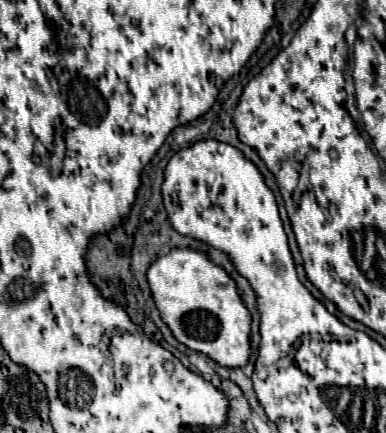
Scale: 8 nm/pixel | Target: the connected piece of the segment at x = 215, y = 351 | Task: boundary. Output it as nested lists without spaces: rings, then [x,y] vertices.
[[[172,249],[170,253],[162,255],[148,267],[148,285],[152,291],[152,299],[156,309],[160,311],[162,321],[168,325],[172,335],[192,351],[208,355],[222,367],[244,367],[250,357],[250,313],[244,307],[236,283],[216,267],[204,253],[196,253],[192,249]]]

